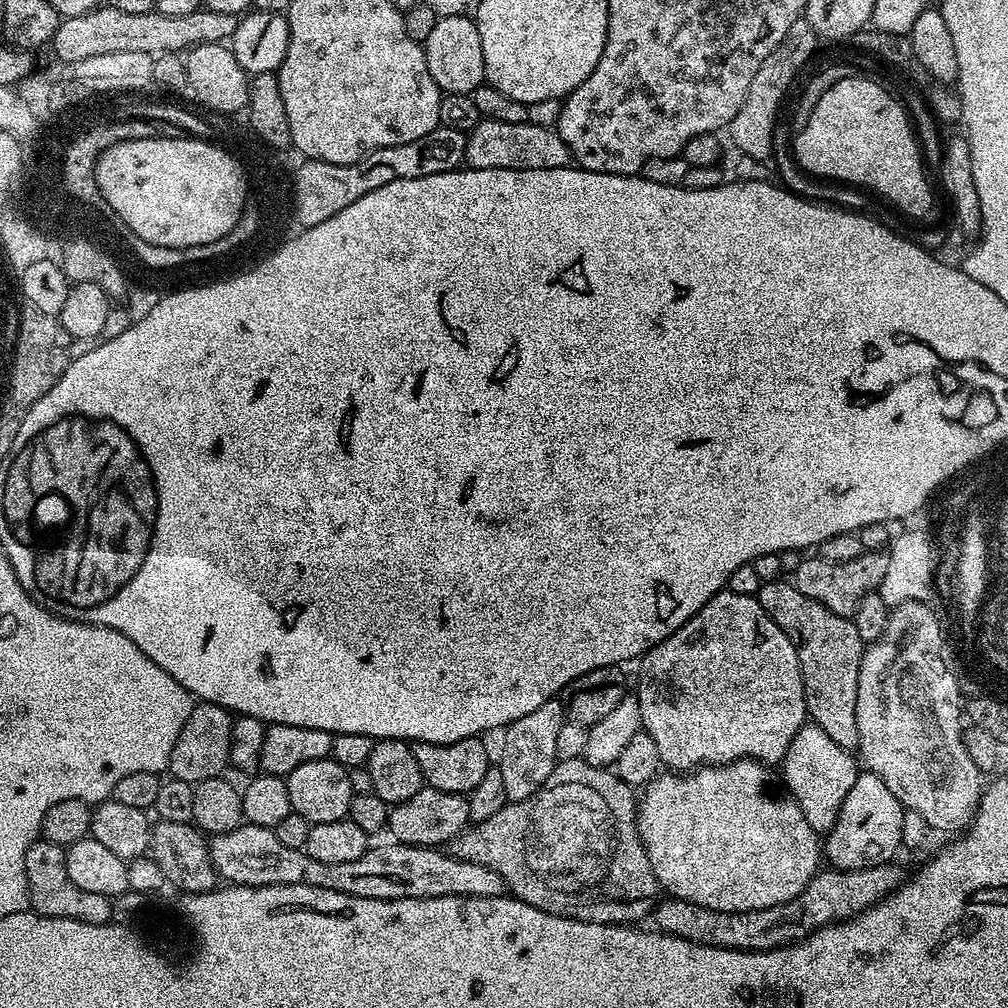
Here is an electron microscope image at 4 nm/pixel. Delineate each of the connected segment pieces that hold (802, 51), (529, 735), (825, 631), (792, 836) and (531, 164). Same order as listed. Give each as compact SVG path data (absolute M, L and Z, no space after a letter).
M801 18L790 26L790 30L782 38L782 42L758 66L758 74L750 82L750 90L746 90L746 102L742 102L742 110L734 114L730 125L732 140L736 143L736 152L739 155L749 155L750 158L767 161L773 155L778 139L776 133L776 115L780 112L780 103L784 100L784 95L788 92L788 87L792 84L792 79L800 72L800 67L811 58L816 52L818 37L816 32L807 22Z
M553 698L542 702L538 710L530 710L526 718L518 718L514 723L507 725L503 733L504 749L500 752L498 767L502 770L502 782L506 786L509 801L525 800L535 796L542 782L550 778L558 763L556 759L558 730L562 730L565 722L565 705L559 699Z
M787 579L761 583L758 599L762 610L770 614L777 626L790 638L796 648L802 670L807 719L818 725L833 742L849 750L859 749L858 722L858 670L862 666L866 643L858 634L858 626L852 618L826 610L822 602L806 598L795 583Z
M731 760L729 764L710 764L679 774L660 774L655 780L649 780L647 784L643 785L638 796L636 832L646 850L646 858L650 858L650 870L654 870L654 878L660 883L661 889L667 892L668 888L667 895L669 897L677 896L686 902L706 906L710 910L749 912L750 910L766 910L770 906L790 902L790 898L802 894L804 887L812 881L812 877L821 867L822 840L810 826L810 822L806 822L802 810L798 810L798 802L794 802L787 791L781 787L777 777L776 780L772 777L772 772L773 769L769 765L762 764L759 760Z
M481 119L474 130L467 133L464 164L478 170L546 170L567 168L570 164L566 142L556 133L555 127L543 128L533 124L494 122Z

